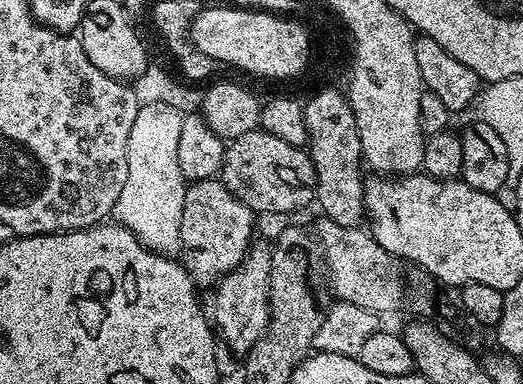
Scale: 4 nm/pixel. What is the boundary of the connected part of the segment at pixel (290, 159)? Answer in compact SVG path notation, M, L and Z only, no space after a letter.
M257 129L250 133L242 133L242 137L231 140L224 148L224 164L219 178L254 213L269 211L272 215L280 215L283 211L296 211L299 207L310 204L316 198L316 170L314 161L304 147L290 145L290 141L282 141L282 137L274 137L274 133Z

